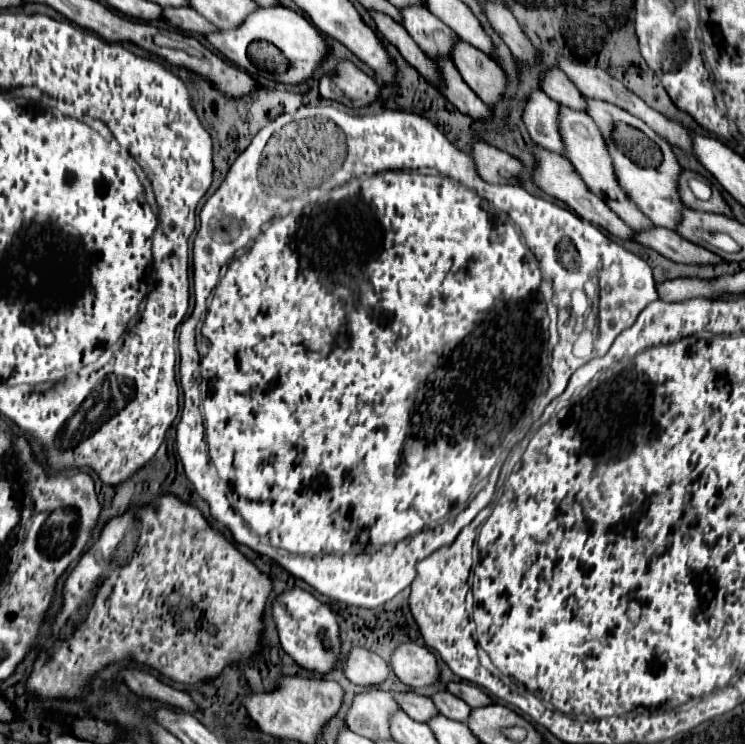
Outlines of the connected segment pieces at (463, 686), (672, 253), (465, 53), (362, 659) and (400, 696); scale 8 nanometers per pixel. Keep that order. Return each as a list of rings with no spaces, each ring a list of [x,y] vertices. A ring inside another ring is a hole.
[[[450,681],[450,683],[446,685],[446,689],[448,689],[452,695],[464,699],[470,707],[480,707],[480,705],[490,705],[490,703],[492,703],[492,699],[490,699],[482,689],[478,689],[476,685],[464,683],[464,681],[460,681],[460,683]]]
[[[652,227],[634,233],[634,241],[658,251],[660,255],[676,261],[676,263],[718,263],[722,261],[718,255],[710,253],[708,249],[694,245],[686,239],[680,239],[680,235],[666,227]]]
[[[462,39],[454,41],[450,57],[468,87],[472,87],[472,91],[476,91],[486,105],[494,105],[500,99],[506,79],[492,57]]]
[[[352,647],[342,661],[342,671],[356,685],[376,685],[386,679],[388,663],[364,647]]]
[[[392,691],[394,701],[406,711],[414,721],[428,721],[428,717],[436,715],[436,707],[432,705],[430,697],[418,695],[416,691]]]

